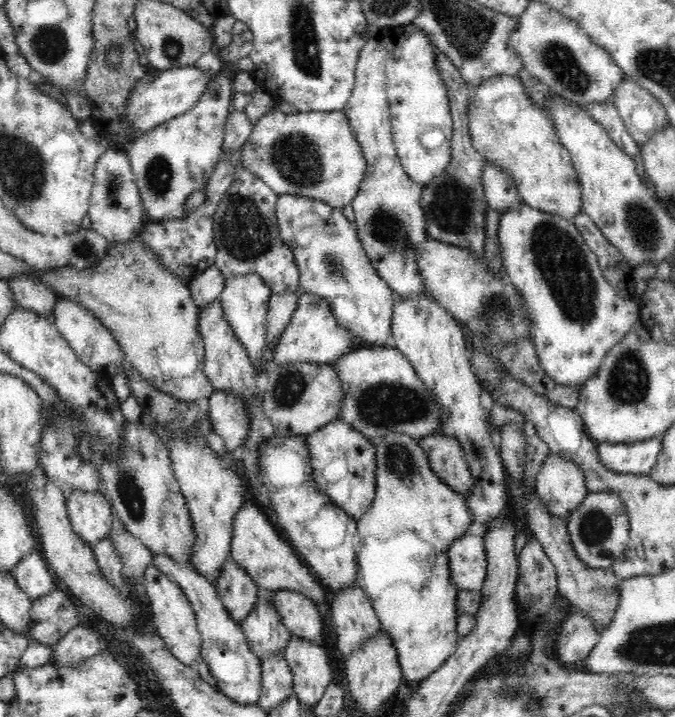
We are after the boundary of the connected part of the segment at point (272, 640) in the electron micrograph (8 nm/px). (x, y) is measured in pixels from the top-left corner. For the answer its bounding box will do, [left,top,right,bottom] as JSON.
[240,590,291,661]

